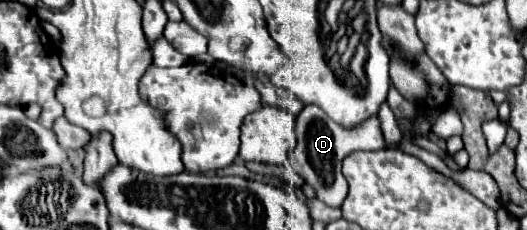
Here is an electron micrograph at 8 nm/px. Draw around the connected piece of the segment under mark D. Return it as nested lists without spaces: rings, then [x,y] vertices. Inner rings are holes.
[[[306,105],[302,109],[302,113],[296,119],[296,135],[298,135],[298,143],[296,143],[294,151],[290,153],[292,169],[316,191],[316,199],[320,199],[322,203],[326,203],[328,207],[334,207],[334,209],[342,207],[342,203],[348,195],[348,183],[340,171],[342,159],[346,155],[350,155],[352,151],[374,151],[374,149],[386,147],[378,115],[368,117],[362,125],[346,129],[346,127],[340,127],[338,123],[334,123],[316,105]]]

